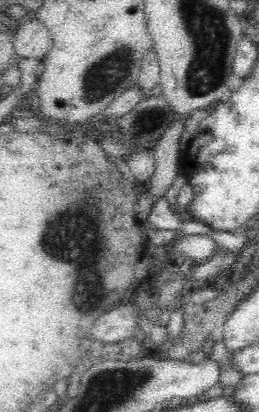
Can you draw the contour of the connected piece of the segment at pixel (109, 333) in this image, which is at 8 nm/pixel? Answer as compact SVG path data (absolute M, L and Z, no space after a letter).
M117 304L105 314L98 316L92 324L90 336L107 343L133 338L136 333L137 317L130 304Z

